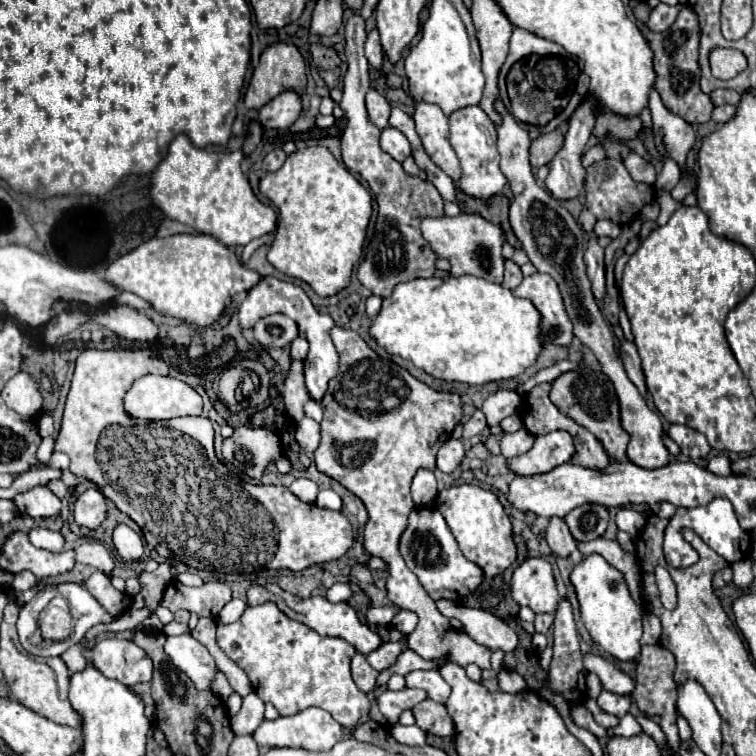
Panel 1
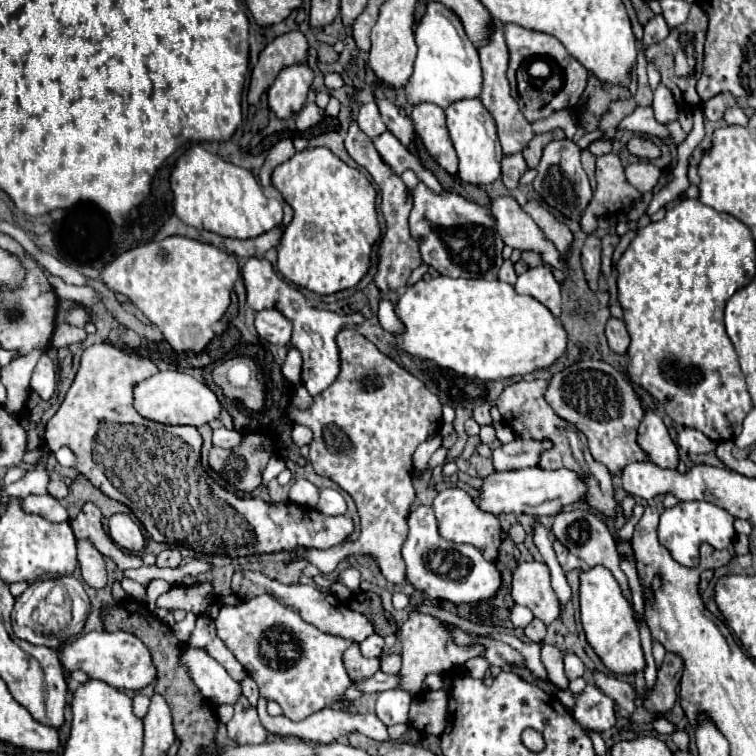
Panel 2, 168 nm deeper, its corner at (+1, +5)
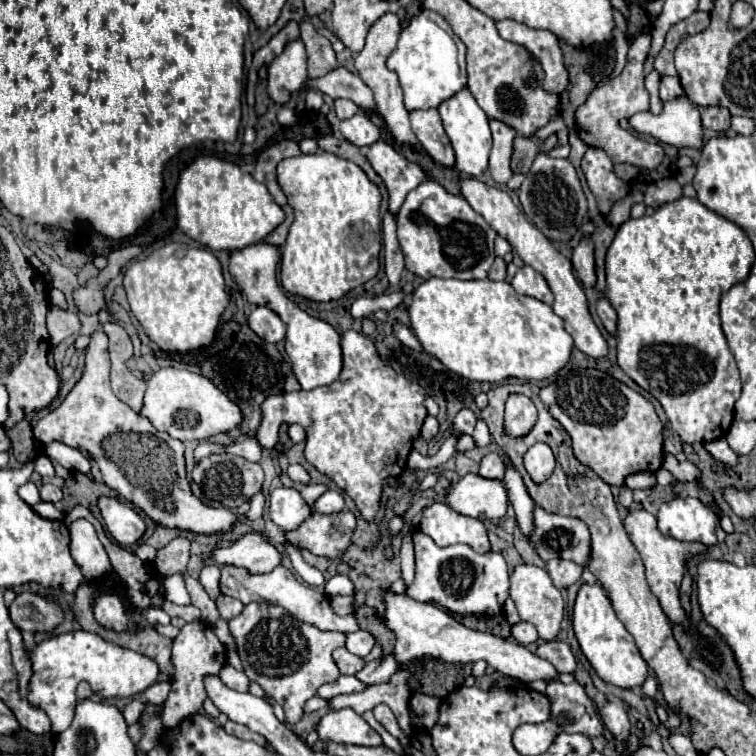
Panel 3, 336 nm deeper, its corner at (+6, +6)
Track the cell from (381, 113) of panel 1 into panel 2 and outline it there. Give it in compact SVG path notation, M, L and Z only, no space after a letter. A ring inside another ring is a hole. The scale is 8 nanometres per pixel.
M372 101L372 103L366 103L366 105L362 105L362 107L358 109L356 123L358 123L358 127L360 127L370 139L374 139L374 137L378 137L378 135L382 135L382 133L386 131L386 125L382 123L382 119L380 119L380 115L378 115L378 107L376 107L374 101Z

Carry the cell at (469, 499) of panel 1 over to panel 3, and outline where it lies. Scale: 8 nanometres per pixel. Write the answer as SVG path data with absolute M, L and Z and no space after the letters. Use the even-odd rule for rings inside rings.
M433 502L423 510L419 528L439 546L451 546L459 542L471 546L479 554L487 554L491 550L487 528L483 526L483 522L457 514L445 502Z

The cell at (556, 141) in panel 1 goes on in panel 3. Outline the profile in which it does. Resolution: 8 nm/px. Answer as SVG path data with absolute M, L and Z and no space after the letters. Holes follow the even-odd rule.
M517 136L513 146L513 158L511 158L511 170L527 174L535 156L543 150L543 140L537 136Z

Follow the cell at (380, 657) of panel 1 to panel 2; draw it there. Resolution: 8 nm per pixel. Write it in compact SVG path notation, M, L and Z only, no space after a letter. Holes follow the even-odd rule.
M372 633L368 639L360 643L360 651L366 657L380 657L382 649L384 649L384 637L380 637L378 633Z

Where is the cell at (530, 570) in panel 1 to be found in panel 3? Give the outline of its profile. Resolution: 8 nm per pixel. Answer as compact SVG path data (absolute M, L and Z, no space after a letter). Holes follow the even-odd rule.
M531 564L515 566L515 570L511 574L511 598L519 610L521 620L531 622L537 628L539 638L553 640L557 636L563 614L565 614L565 602L563 602L561 592L553 586L547 570L543 570L539 566L531 566Z

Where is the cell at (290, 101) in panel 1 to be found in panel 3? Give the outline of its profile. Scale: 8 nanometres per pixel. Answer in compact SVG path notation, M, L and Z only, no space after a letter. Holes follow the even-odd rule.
M301 40L291 42L283 54L279 54L269 66L267 92L271 100L285 106L295 92L299 92L307 82L307 54Z

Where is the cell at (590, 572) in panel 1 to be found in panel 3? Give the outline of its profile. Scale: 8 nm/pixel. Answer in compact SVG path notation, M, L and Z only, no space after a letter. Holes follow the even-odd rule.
M595 582L595 584L583 584L579 588L575 610L573 610L573 630L579 640L579 646L591 666L595 668L597 676L603 678L609 684L615 684L619 688L635 688L641 686L649 674L647 662L641 658L639 648L635 646L633 636L627 632L625 624L617 618L607 590Z

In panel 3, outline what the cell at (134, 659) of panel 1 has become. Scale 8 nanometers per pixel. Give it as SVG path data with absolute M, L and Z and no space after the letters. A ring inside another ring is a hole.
M75 630L43 640L29 652L29 656L33 664L33 678L27 698L33 706L41 706L47 712L55 734L63 732L73 720L73 710L77 704L75 688L81 680L89 682L91 690L99 698L133 698L153 686L159 678L157 664L151 658L113 642L105 642L101 636L87 630Z

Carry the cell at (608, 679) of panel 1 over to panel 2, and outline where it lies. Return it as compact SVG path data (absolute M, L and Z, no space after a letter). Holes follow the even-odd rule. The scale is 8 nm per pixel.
M594 671L594 677L596 677L596 685L600 687L600 691L614 701L614 705L618 707L618 713L622 717L632 717L634 707L636 707L634 705L636 691L632 689L632 685L618 677L608 677L600 671Z

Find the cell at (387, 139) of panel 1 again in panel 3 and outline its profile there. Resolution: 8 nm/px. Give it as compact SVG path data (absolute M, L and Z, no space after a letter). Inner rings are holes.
M377 140L369 154L367 154L373 170L381 176L381 180L387 186L389 192L389 210L393 214L399 212L405 196L409 194L409 190L413 190L415 186L419 186L425 180L425 172L409 162L405 156L401 156L391 144Z

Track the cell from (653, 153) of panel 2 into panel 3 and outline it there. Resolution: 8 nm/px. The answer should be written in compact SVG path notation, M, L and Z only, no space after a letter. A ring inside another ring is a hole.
M649 34L637 36L637 38L629 44L627 64L625 64L623 72L621 72L619 76L607 80L603 86L595 88L595 90L591 92L591 96L587 98L587 102L585 102L583 106L579 106L579 110L577 110L575 116L577 116L577 132L579 132L581 140L583 140L587 146L603 148L603 150L611 156L611 160L613 160L615 164L627 162L627 164L633 164L633 166L639 166L639 168L649 168L649 170L653 170L653 168L657 168L657 166L661 164L661 160L663 160L663 148L661 148L661 144L657 144L657 142L647 142L647 140L643 140L643 138L639 138L639 136L635 136L635 134L619 128L619 118L621 118L621 116L619 116L619 114L609 114L609 112L633 112L633 108L637 108L637 112L639 112L639 106L641 106L641 108L643 108L643 106L649 106L649 92L647 92L647 88L645 88L645 78L643 78L643 64L645 64L649 46L651 46L651 36L649 36Z

